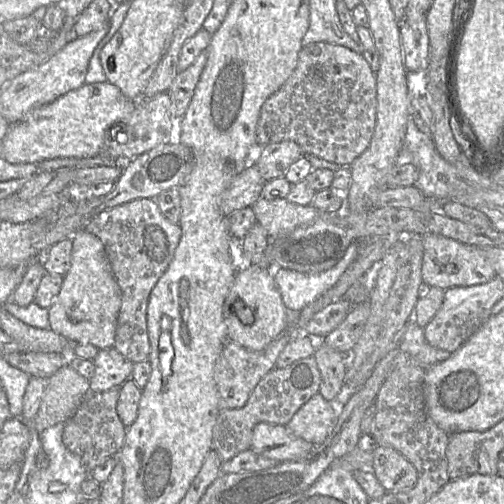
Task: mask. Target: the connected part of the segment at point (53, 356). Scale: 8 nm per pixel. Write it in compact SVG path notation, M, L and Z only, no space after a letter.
M10 353L1 355L11 366L27 373L30 377L48 379L67 365L68 358L56 353Z

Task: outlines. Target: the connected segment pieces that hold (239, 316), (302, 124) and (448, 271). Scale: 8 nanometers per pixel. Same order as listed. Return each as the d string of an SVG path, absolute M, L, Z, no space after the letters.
M242 265L223 305L223 318L227 326L228 341L248 350L265 349L288 328L291 313L285 307L270 267Z
M357 26L356 31L362 53L327 42L316 42L302 47L291 76L261 107L256 128L258 148L281 141L293 141L300 146L303 155L313 155L341 166L350 166L368 148L376 124L375 74L379 70L379 54L370 29Z
M437 234L423 236L422 281L430 287L447 290L451 287L473 286L489 282L495 271L481 247L467 245Z

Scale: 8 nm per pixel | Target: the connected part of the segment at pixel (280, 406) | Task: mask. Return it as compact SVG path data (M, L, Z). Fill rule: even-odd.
M313 356L300 359L285 368L274 368L260 380L242 408L220 411L213 429L213 450L218 453L222 463L232 459L240 452L249 450L252 443L253 429L257 424L265 422L287 426L302 405L319 393L319 388L320 371Z

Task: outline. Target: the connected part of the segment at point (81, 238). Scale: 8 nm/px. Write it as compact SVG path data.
M84 229L71 239L71 267L63 277L58 296L48 309L50 329L73 344L90 344L98 350L113 348L122 293L105 248L98 237Z

